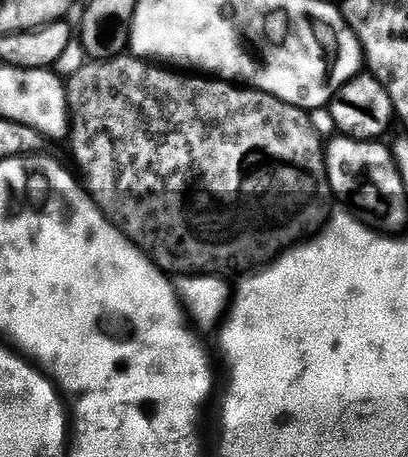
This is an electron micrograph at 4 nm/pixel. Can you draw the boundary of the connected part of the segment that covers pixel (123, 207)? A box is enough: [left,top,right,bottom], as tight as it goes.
[65,54,335,278]

